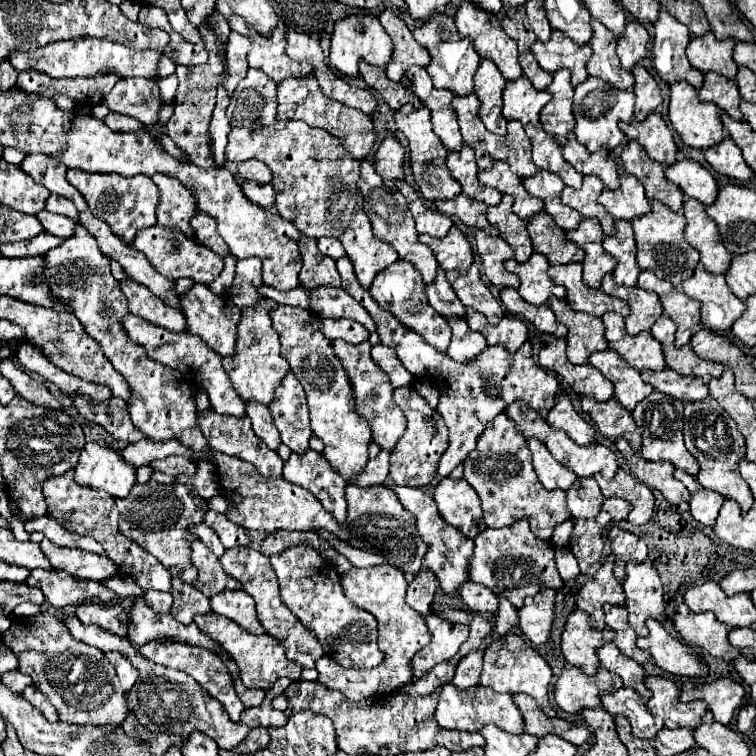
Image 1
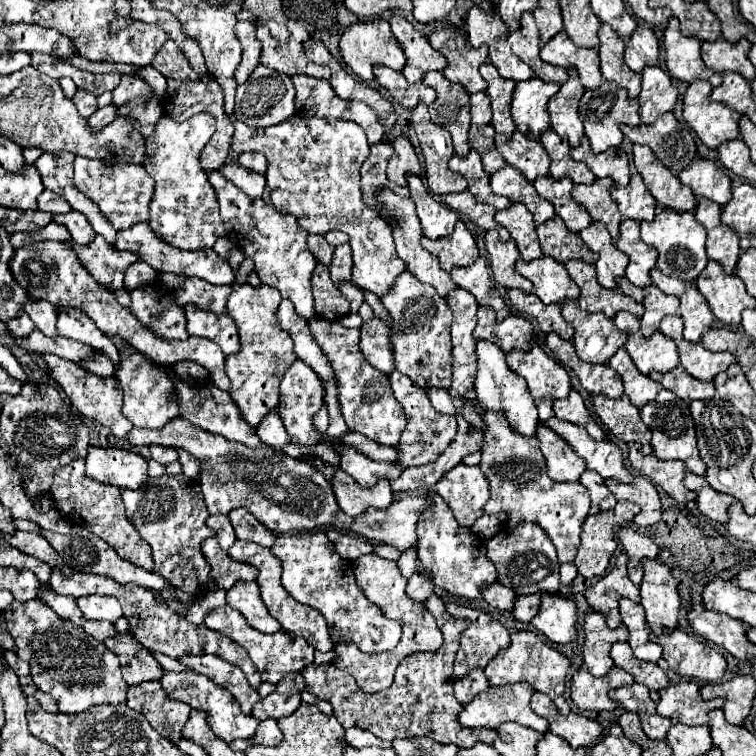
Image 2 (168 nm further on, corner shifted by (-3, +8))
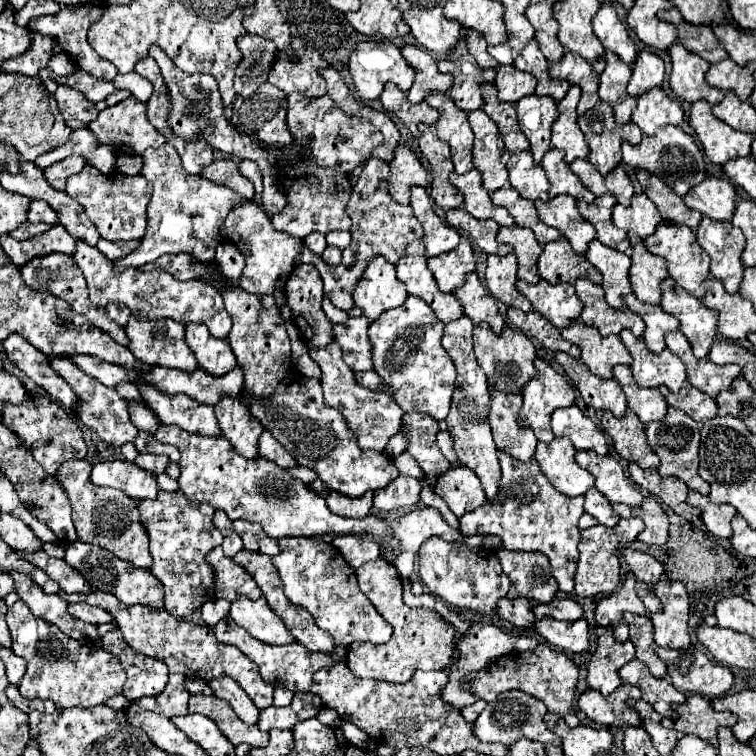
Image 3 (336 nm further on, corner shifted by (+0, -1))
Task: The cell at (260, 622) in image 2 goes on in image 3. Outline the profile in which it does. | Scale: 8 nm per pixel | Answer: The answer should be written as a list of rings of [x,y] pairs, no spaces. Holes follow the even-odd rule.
[[[242,596],[232,604],[232,610],[230,610],[230,618],[238,626],[248,630],[254,638],[266,644],[292,644],[294,636],[288,634],[284,622],[276,616],[278,614],[270,610],[264,596],[258,600],[250,600]]]

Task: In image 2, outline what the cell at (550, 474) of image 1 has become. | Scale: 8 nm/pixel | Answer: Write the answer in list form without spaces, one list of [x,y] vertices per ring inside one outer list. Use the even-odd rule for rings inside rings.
[[[545,425],[537,427],[537,439],[547,461],[547,475],[553,481],[579,481],[579,475],[585,471],[585,461],[569,445]]]

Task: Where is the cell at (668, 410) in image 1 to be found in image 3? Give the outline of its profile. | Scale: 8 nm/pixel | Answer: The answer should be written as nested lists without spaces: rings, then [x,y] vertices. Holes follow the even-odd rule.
[[[668,408],[668,414],[662,420],[646,426],[648,444],[660,458],[660,468],[658,468],[660,476],[680,478],[682,482],[686,482],[686,486],[690,490],[696,490],[700,494],[710,494],[710,484],[704,482],[698,474],[698,446],[700,446],[698,432],[700,432],[698,422],[694,422],[692,418],[686,418],[686,414],[682,414],[682,410],[674,410],[674,408]]]

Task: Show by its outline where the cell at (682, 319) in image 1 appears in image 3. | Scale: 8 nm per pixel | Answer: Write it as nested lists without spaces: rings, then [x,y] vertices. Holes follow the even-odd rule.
[[[672,278],[662,282],[662,306],[668,314],[678,318],[682,334],[692,344],[692,352],[696,358],[706,358],[710,346],[714,344],[718,312],[704,306],[702,300],[690,296],[682,286],[678,286]]]

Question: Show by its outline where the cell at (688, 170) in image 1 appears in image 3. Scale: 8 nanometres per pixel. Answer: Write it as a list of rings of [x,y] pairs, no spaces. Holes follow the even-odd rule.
[[[708,176],[684,196],[684,204],[692,210],[702,212],[704,216],[716,220],[732,220],[736,206],[736,190],[728,180]]]

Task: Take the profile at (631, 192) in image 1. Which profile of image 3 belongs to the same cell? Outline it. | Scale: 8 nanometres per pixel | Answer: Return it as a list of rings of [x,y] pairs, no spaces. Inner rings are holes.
[[[634,194],[630,206],[614,206],[614,226],[626,232],[636,232],[640,238],[650,236],[662,222],[656,204],[646,194]]]

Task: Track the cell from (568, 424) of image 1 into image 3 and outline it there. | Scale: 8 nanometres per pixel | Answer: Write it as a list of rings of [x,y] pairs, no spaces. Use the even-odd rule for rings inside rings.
[[[578,406],[560,408],[552,414],[552,430],[556,438],[568,438],[576,450],[594,450],[600,456],[608,454],[608,444],[604,434],[596,424],[586,418]]]

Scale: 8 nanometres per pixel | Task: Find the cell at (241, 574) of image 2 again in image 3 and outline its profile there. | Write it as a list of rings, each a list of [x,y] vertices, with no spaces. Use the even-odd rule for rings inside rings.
[[[222,546],[210,550],[206,562],[216,568],[216,598],[226,598],[234,602],[238,596],[248,596],[252,600],[262,596],[262,590],[258,588],[254,578],[232,558],[224,556]]]

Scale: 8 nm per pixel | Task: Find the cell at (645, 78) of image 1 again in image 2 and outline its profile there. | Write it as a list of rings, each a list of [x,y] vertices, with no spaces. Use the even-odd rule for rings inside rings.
[[[645,67],[641,73],[643,85],[639,93],[641,123],[653,123],[657,115],[673,111],[677,101],[677,87],[661,67]]]

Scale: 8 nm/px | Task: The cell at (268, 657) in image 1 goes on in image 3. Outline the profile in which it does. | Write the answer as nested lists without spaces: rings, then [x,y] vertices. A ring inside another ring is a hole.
[[[222,618],[216,626],[214,626],[216,638],[224,644],[232,644],[238,650],[242,650],[252,662],[256,662],[260,666],[260,674],[264,678],[266,684],[272,684],[274,688],[286,688],[286,690],[294,690],[294,692],[308,692],[310,690],[310,682],[312,682],[312,674],[318,672],[324,666],[332,666],[336,662],[342,662],[346,658],[346,648],[336,646],[332,652],[328,654],[320,654],[320,652],[310,652],[306,650],[300,642],[294,644],[286,644],[286,646],[272,646],[272,644],[262,644],[260,640],[252,638],[246,630],[242,630],[234,620],[230,618]]]

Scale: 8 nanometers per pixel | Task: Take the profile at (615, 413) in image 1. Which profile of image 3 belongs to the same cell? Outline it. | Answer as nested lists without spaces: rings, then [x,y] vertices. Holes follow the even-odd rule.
[[[628,410],[626,418],[616,418],[610,412],[602,414],[602,426],[612,436],[616,452],[628,460],[636,462],[642,468],[658,468],[660,460],[650,448],[644,432],[644,424],[638,422],[638,416]]]

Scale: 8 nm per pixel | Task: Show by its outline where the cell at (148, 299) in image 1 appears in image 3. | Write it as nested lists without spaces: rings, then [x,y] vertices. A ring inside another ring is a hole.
[[[130,318],[126,326],[126,336],[128,336],[128,350],[134,354],[138,362],[150,364],[150,366],[164,366],[164,368],[178,368],[184,372],[194,372],[198,368],[198,362],[194,354],[190,354],[186,342],[184,342],[184,326],[174,320],[148,320],[140,322],[136,318]]]

